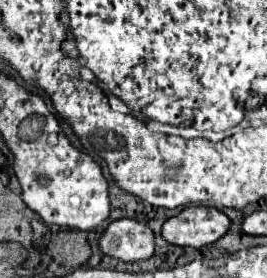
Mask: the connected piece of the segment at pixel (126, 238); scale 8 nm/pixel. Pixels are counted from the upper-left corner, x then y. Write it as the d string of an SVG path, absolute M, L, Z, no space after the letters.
M117 219L99 239L99 247L105 255L121 261L143 261L153 255L155 237L145 223L135 219Z

